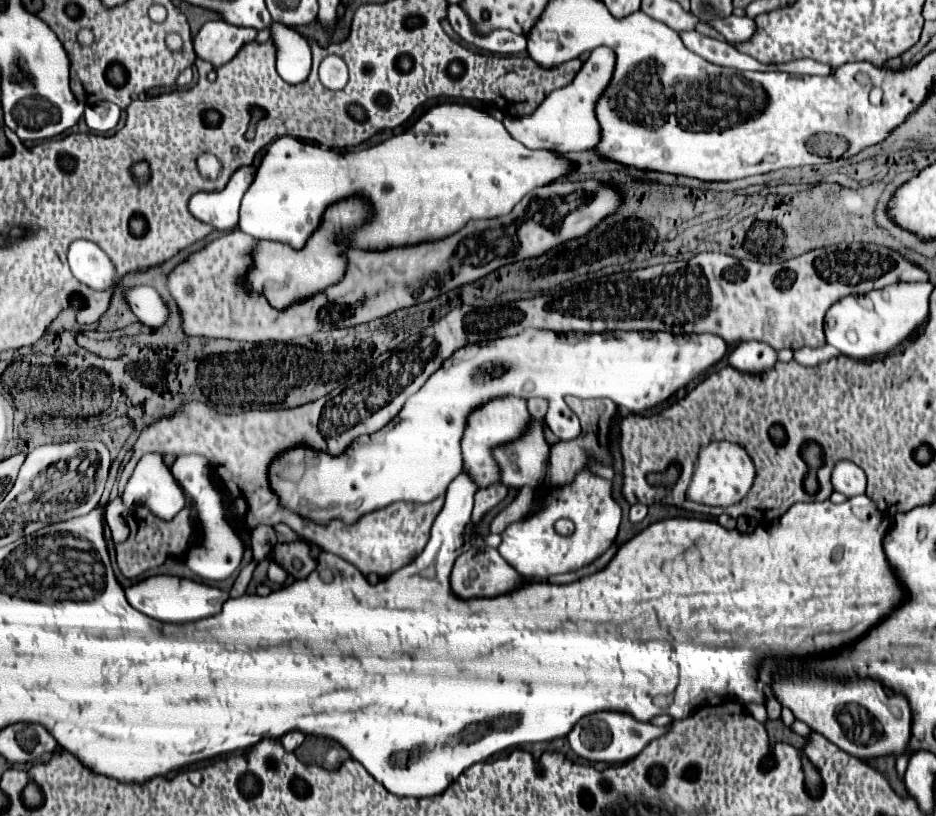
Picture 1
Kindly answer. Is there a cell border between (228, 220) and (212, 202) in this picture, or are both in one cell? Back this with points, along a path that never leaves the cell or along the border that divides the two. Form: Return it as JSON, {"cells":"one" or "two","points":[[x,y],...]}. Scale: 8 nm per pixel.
{"cells":"one","points":[[220,210]]}

